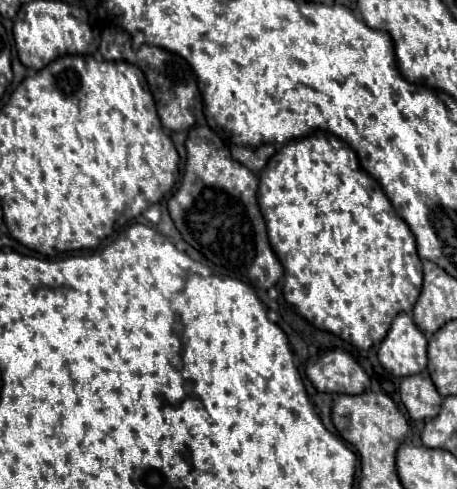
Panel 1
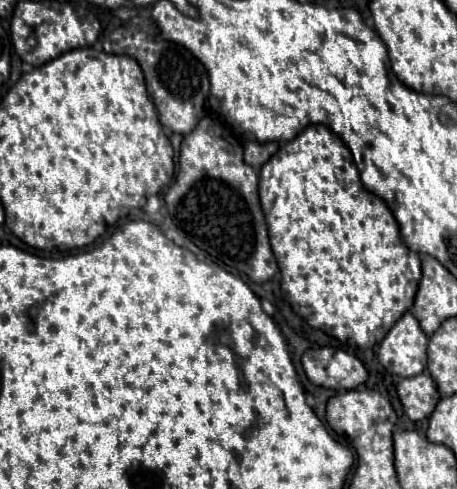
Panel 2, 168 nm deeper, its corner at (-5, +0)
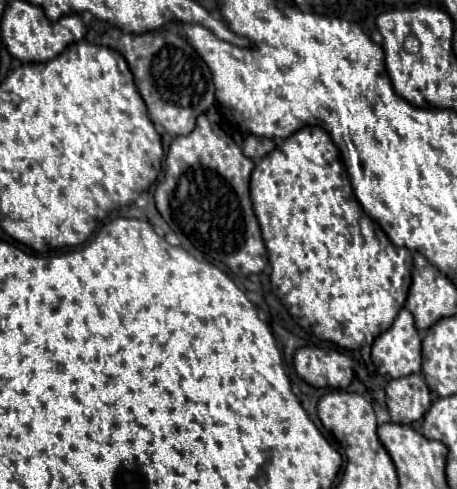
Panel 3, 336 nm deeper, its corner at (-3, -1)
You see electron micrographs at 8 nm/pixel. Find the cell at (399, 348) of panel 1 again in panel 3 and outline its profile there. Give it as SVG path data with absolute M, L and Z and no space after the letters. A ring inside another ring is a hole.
M402 308L394 324L372 344L372 362L382 376L402 378L422 368L422 338L412 314Z

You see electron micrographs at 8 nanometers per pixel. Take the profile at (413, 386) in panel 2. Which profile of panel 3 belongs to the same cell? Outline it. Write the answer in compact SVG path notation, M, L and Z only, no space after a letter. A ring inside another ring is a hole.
M422 374L390 380L386 386L386 406L392 422L412 424L428 412L430 404L430 388Z

